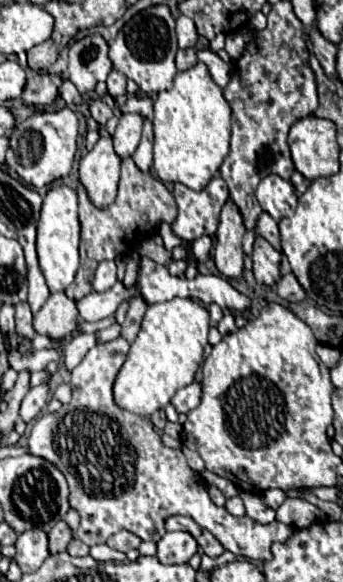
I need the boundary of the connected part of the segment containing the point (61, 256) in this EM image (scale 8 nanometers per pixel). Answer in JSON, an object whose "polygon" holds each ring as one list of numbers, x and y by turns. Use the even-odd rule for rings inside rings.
{"polygon":[[67,185,51,187,43,199,41,217,37,223,36,249,39,255,39,269,47,281,51,293,65,291,79,267,80,223,78,218,78,196]]}

